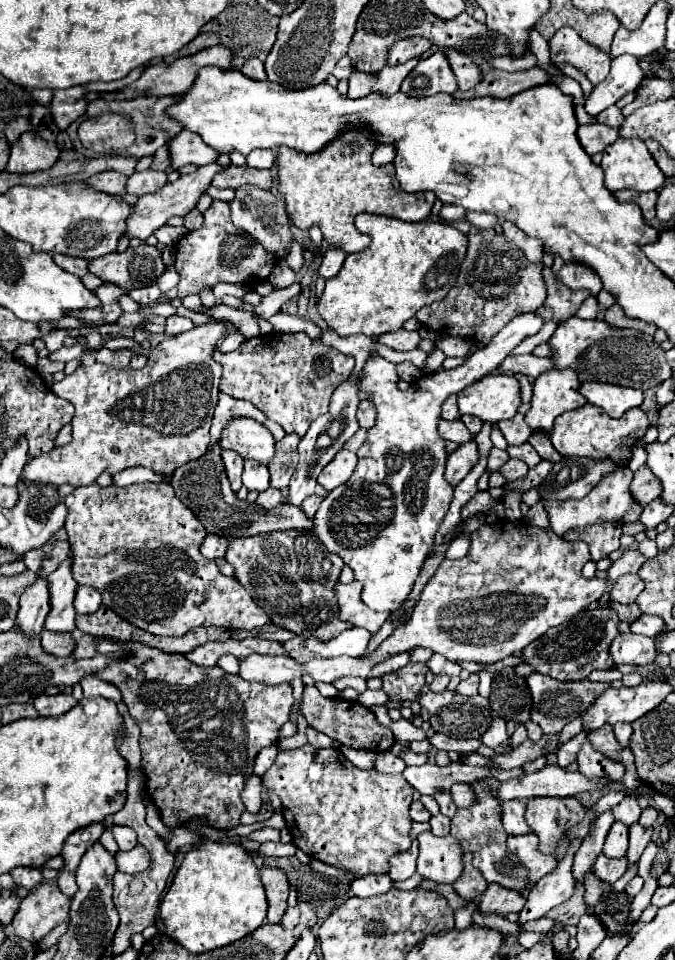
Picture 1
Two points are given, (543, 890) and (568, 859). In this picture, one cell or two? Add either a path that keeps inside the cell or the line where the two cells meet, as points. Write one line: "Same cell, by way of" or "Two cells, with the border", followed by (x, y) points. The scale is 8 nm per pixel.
Same cell, by way of (555, 892), (562, 877)

